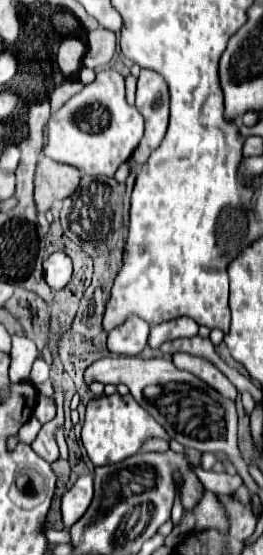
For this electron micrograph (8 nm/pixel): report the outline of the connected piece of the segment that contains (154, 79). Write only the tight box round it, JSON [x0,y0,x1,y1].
[131,70,169,166]

